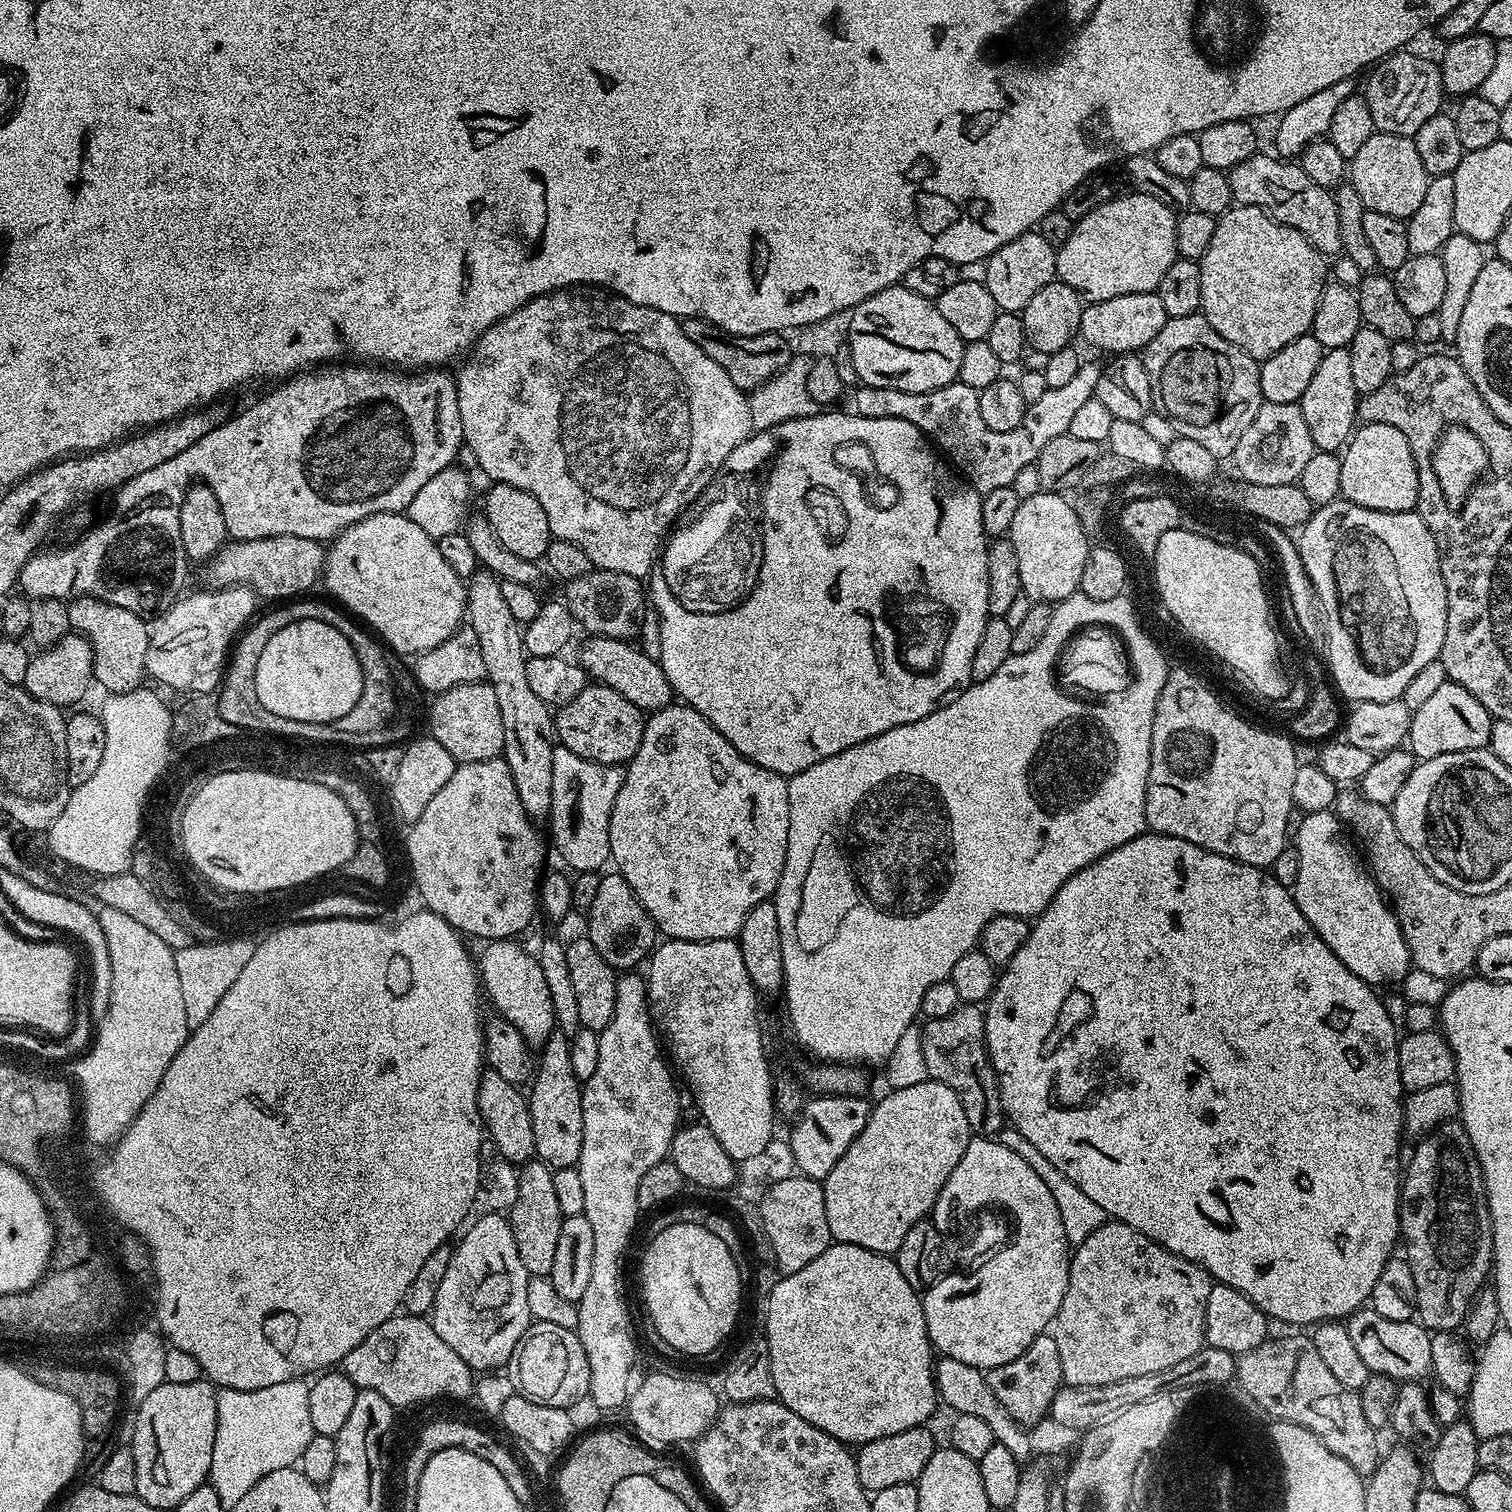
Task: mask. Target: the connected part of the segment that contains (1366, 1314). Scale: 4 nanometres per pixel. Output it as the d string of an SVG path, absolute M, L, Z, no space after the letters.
M1361 1306L1357 1312L1347 1317L1346 1327L1350 1339L1366 1362L1369 1373L1388 1376L1397 1382L1420 1382L1432 1371L1430 1362L1430 1342L1432 1332L1415 1319L1406 1322L1390 1322L1390 1318L1382 1318L1370 1306Z

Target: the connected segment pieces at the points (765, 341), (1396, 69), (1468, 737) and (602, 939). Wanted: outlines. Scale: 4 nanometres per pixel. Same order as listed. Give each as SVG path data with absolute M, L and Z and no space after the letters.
M697 316L687 317L683 321L684 333L702 354L714 358L726 374L730 374L734 386L741 388L744 393L751 393L753 388L762 386L772 376L777 376L785 366L794 358L794 351L788 345L788 336L779 332L763 332L753 336L735 336L718 326L714 326L708 320L703 320Z
M1412 50L1385 56L1367 73L1366 99L1370 114L1374 114L1374 126L1378 132L1413 137L1427 119L1434 118L1441 111L1440 103L1446 100L1439 63L1408 51Z
M1449 682L1443 684L1422 706L1415 708L1412 713L1412 721L1408 727L1406 744L1417 761L1438 758L1438 754L1488 748L1488 739L1492 733L1493 723L1494 717L1488 713L1486 706L1482 706L1482 702L1478 702L1478 698L1474 698L1474 694L1470 694L1470 690Z
M612 870L610 874L601 875L598 882L598 894L586 913L588 932L586 938L606 958L606 962L617 970L632 970L635 964L643 965L658 940L658 929L653 924L650 914L638 902L634 890L622 878L619 872Z

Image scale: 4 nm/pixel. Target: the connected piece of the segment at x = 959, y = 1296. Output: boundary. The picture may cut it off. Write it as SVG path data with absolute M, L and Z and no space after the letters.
M973 1138L968 1141L966 1154L962 1154L962 1162L954 1166L954 1174L950 1174L946 1186L942 1186L942 1194L938 1194L930 1219L935 1228L942 1231L948 1228L948 1224L958 1226L958 1222L962 1222L972 1208L980 1208L980 1204L1008 1204L1008 1208L1012 1208L1012 1216L1016 1216L1018 1239L1012 1243L1012 1248L1007 1248L1004 1256L996 1256L994 1263L987 1264L986 1270L981 1270L978 1278L958 1278L954 1274L943 1276L928 1285L922 1299L926 1330L932 1339L933 1349L940 1356L958 1358L958 1362L966 1362L966 1366L987 1370L1014 1362L1014 1358L1027 1350L1034 1338L1049 1331L1062 1306L1062 1294L1066 1294L1070 1245L1062 1218L1058 1215L1058 1205L1046 1182L1038 1178L1037 1172L1019 1154L1002 1146L996 1138Z

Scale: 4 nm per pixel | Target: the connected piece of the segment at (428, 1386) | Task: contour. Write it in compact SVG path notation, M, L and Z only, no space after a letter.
M397 1314L392 1316L378 1330L366 1334L350 1354L342 1361L342 1370L350 1378L350 1382L356 1384L360 1390L374 1390L390 1402L393 1409L408 1408L411 1404L424 1404L427 1400L440 1400L445 1396L448 1400L464 1400L473 1395L474 1392L474 1372L468 1367L442 1338L434 1330L431 1319L423 1316L409 1316L407 1314Z

